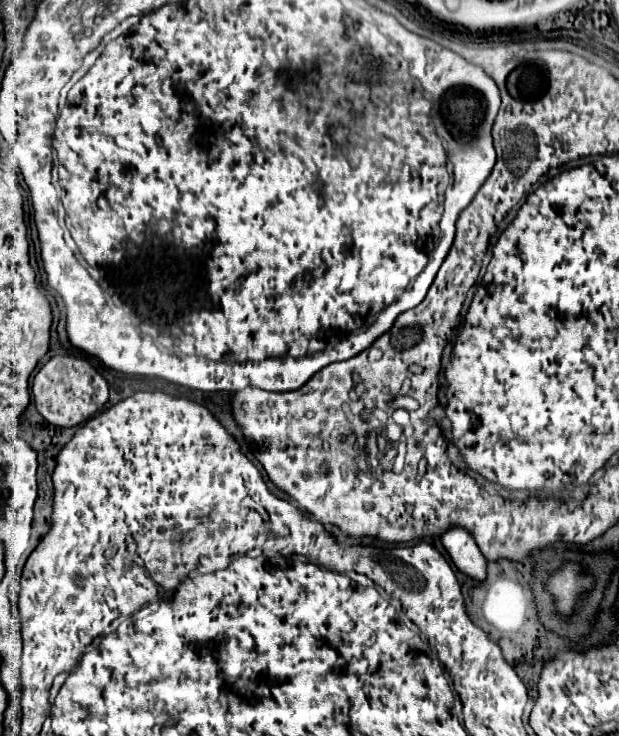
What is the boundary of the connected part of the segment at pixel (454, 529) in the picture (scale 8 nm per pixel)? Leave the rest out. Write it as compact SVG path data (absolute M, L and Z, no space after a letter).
M451 526L443 532L441 542L449 552L453 564L475 580L485 580L485 556L477 548L471 532L461 526Z

